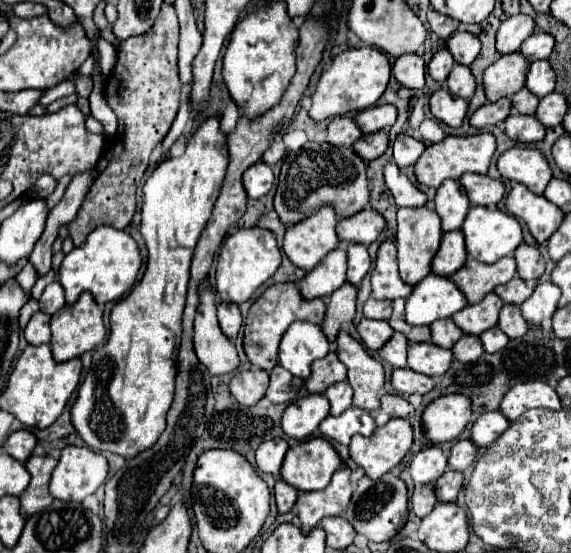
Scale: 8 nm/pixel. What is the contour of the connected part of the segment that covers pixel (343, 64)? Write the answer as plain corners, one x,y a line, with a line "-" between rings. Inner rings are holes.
358,48
358,50
346,50
338,54
332,60
332,66
318,80
316,92
312,94
312,108
308,112
310,118
322,122
326,118
344,116
348,112
360,112
364,108
374,106
384,94
390,74
392,68
386,54
382,54
376,48

